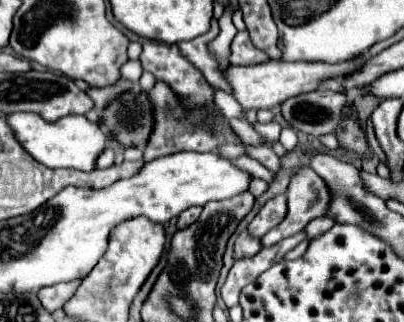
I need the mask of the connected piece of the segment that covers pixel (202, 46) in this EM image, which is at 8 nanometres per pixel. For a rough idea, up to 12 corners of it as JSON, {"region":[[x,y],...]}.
{"region":[[217,18],[209,32],[179,42],[183,54],[203,72],[211,86],[227,88],[215,60],[207,56],[207,42],[219,34]]}

